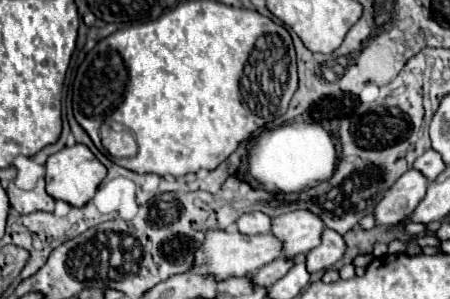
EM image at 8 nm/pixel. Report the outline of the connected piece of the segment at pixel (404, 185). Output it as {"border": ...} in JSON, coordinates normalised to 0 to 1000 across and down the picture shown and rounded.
{"border":[[[909,565],[896,579],[851,652],[851,666],[838,679],[829,719],[838,753],[873,753],[913,719],[913,706],[931,686],[949,632],[949,599],[922,572]]]}

